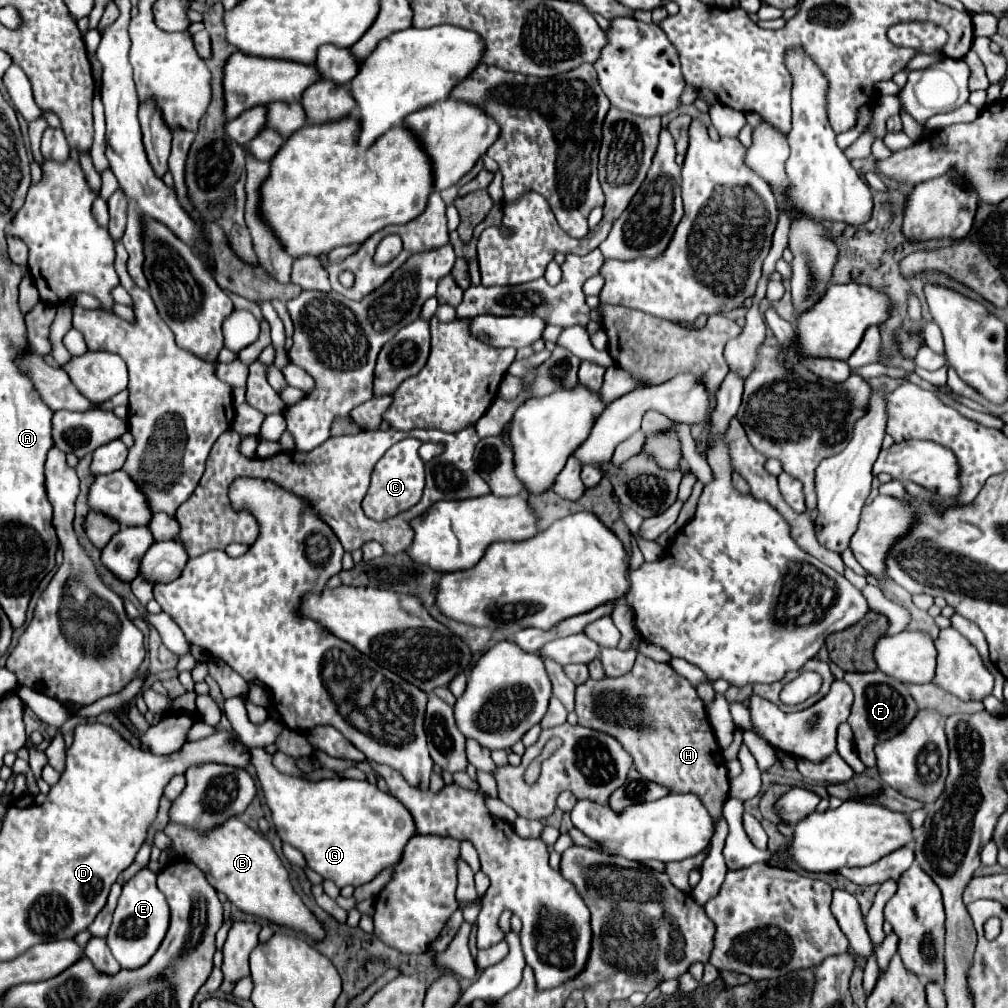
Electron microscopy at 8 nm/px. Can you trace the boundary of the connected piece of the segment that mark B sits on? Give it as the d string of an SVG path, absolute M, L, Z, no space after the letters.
M231 817L223 825L205 831L205 835L201 831L195 831L193 827L169 823L165 827L165 835L171 835L179 859L201 867L205 879L217 891L225 893L227 899L241 911L275 921L279 925L287 925L295 931L305 931L315 939L321 939L325 935L321 923L303 905L299 895L295 895L289 883L289 873L285 871L271 843L237 817Z

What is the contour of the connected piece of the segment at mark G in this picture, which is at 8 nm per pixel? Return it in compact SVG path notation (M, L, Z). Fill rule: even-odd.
M251 749L251 753L281 841L299 849L307 865L323 879L335 881L337 887L359 887L373 881L383 869L401 861L407 841L417 835L409 809L369 781L309 781L297 775L283 775L275 769L271 753L265 749Z

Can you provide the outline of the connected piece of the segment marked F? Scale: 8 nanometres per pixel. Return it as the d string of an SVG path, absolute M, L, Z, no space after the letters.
M879 669L871 673L847 673L845 681L851 685L855 693L855 701L847 723L853 729L857 753L867 767L875 767L875 745L903 731L909 719L913 719L913 713L917 713L917 705L901 681L891 679Z

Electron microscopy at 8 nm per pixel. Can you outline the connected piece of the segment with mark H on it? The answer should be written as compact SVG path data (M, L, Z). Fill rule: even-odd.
M637 653L635 667L627 675L617 679L607 677L601 681L589 679L587 683L577 685L575 713L579 717L579 725L595 731L605 731L619 739L625 751L633 755L633 767L641 775L653 779L655 783L665 783L671 793L695 793L701 801L705 801L705 807L709 807L709 813L715 817L715 821L721 817L723 803L729 793L729 777L725 765L727 761L723 757L723 749L715 739L705 705L699 699L697 691L669 663L657 663Z

